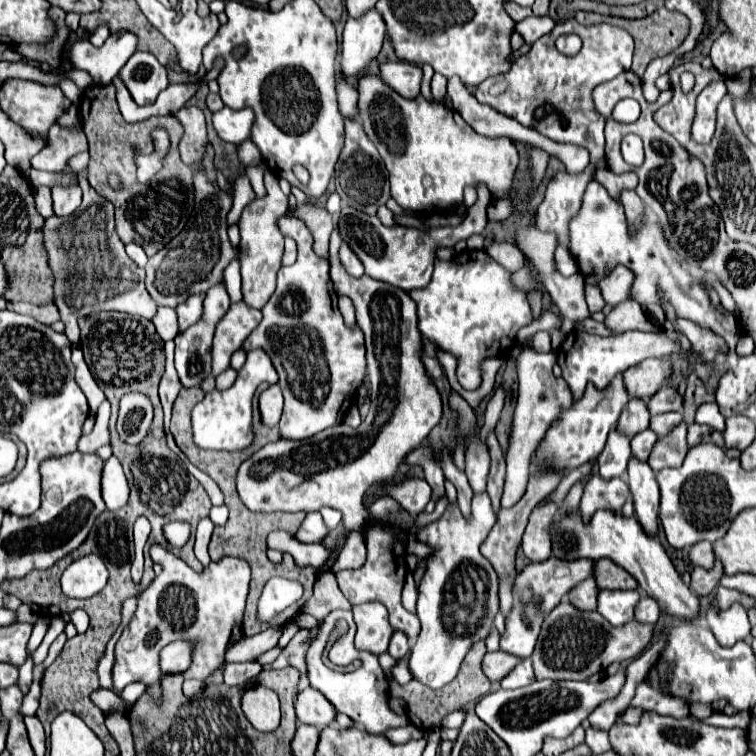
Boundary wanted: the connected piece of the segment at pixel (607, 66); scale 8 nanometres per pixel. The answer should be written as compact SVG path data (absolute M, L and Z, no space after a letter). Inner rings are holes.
M575 19L557 23L551 33L537 39L531 49L521 55L507 75L495 75L495 79L485 79L475 91L479 103L491 105L499 113L517 119L525 127L533 127L545 137L557 143L571 143L585 147L591 155L591 163L603 159L605 149L605 117L595 111L591 91L599 83L615 79L619 73L631 69L633 39L631 35L607 23L599 25L579 25ZM563 33L575 33L583 39L583 47L575 57L567 57L557 51L555 37Z

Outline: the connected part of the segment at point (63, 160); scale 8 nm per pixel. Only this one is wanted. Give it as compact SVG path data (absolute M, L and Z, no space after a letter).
M55 123L49 129L49 145L43 147L31 159L31 167L41 169L41 171L63 171L67 167L67 161L73 155L87 151L87 149L89 149L89 143L81 129L77 127L67 129Z

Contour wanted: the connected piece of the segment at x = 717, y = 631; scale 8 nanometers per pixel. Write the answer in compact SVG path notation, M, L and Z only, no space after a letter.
M733 603L729 609L719 611L715 605L711 605L707 609L705 615L715 639L723 645L723 647L733 647L737 641L747 639L751 625L747 619L747 611L741 603Z

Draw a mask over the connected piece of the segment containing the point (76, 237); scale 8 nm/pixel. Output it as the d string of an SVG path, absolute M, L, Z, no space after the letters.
M87 169L79 173L79 185L83 187L83 203L79 209L67 217L53 215L53 219L45 219L43 223L43 245L55 277L55 305L71 343L79 342L78 318L81 315L93 311L123 311L151 319L157 311L157 303L149 297L143 283L145 269L139 269L127 257L121 239L115 235L113 205L89 185Z

